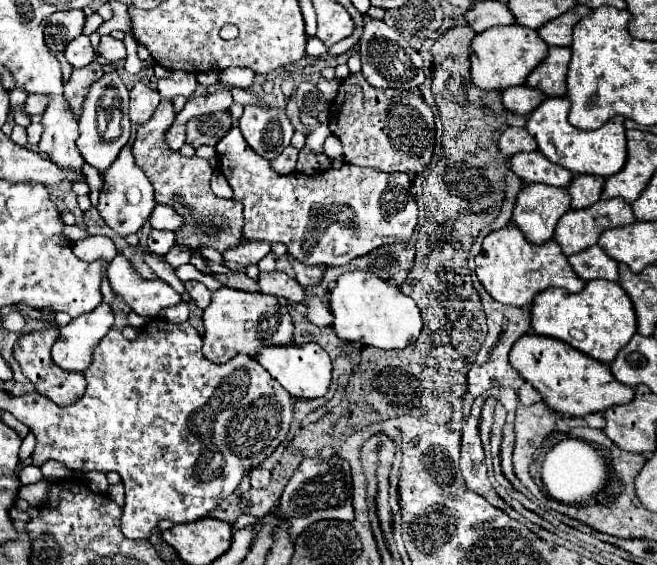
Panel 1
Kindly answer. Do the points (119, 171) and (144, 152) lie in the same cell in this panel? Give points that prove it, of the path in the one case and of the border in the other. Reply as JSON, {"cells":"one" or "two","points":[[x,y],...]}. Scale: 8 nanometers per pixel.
{"cells":"two","points":[[132,146],[132,152],[135,156],[137,166],[141,167],[141,169],[148,175],[149,181],[153,184],[154,198],[158,204]]}

